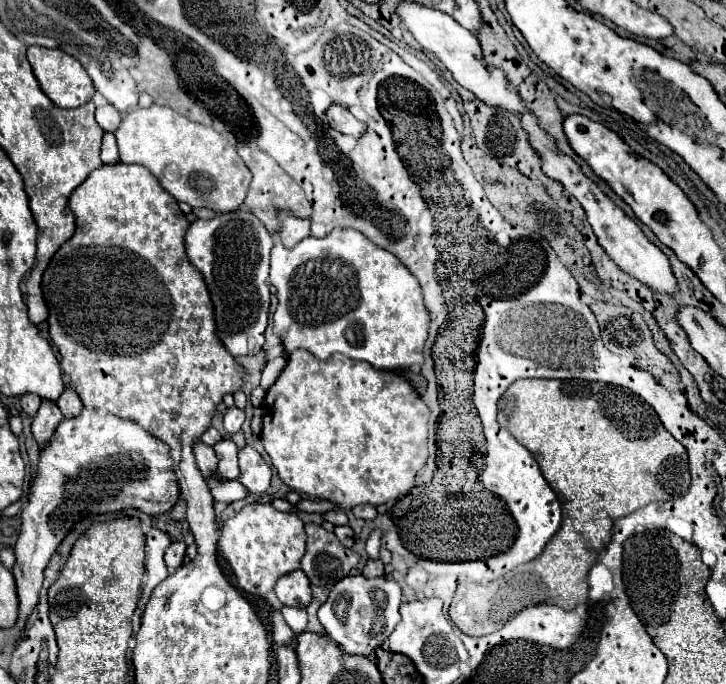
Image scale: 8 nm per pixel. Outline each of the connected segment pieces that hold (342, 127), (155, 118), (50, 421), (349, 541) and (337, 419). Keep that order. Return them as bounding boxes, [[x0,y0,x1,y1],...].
[[326,104,366,136],[114,106,252,214],[32,400,62,446],[334,526,354,548],[260,350,428,508]]

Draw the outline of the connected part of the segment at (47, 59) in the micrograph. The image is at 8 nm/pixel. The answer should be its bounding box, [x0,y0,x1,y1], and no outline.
[28,46,94,108]

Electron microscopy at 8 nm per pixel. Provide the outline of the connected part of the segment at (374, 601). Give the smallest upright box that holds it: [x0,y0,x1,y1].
[318,576,400,656]

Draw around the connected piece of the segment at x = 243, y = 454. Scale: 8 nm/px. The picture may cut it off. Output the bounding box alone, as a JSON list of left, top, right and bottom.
[238,446,270,494]

